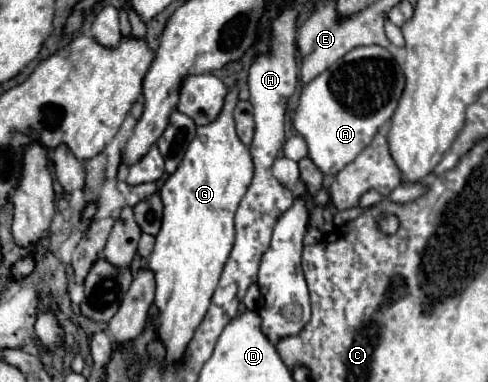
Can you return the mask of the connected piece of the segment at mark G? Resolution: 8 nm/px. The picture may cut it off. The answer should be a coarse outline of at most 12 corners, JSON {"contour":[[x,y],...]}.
{"contour":[[233,103],[159,191],[147,267],[167,365],[183,359],[251,179]]}

